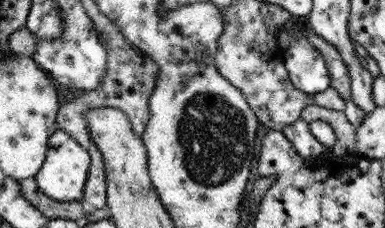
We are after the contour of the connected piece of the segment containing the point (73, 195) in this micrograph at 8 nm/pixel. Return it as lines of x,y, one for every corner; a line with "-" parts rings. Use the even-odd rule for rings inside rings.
56,127
56,131
49,137
46,160
33,179
40,191
48,197
60,201
59,203
63,203
62,201
73,203
72,201
83,199
90,164
89,152
83,149
83,146
80,146
64,129

